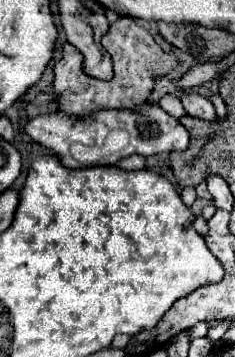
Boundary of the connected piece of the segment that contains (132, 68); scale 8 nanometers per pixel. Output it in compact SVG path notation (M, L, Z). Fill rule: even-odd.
M120 17L116 23L112 23L108 33L102 37L102 45L112 55L112 63L114 63L114 77L110 81L100 81L92 75L86 75L82 67L82 53L70 43L64 45L64 59L54 67L54 89L58 93L60 111L82 117L102 107L134 109L136 105L146 101L148 93L154 87L154 79L166 75L178 63L176 57L172 53L164 53L156 45L152 35L144 27L140 27L132 17ZM122 53L126 53L126 59Z

